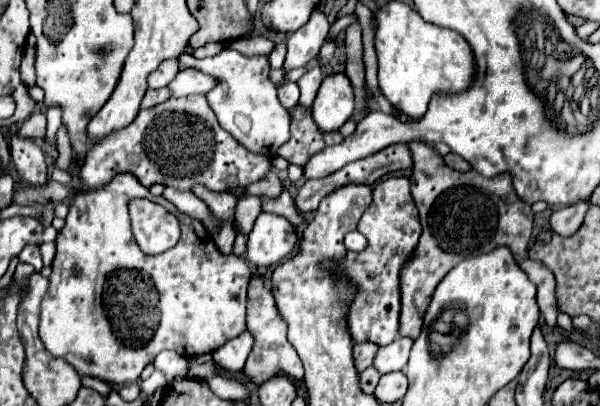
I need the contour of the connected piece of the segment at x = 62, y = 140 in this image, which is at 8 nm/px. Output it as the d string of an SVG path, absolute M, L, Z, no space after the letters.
M60 128L56 138L58 138L58 162L56 162L56 166L62 168L62 170L68 170L68 166L74 162L74 154L70 150L70 142L68 142L66 130Z

